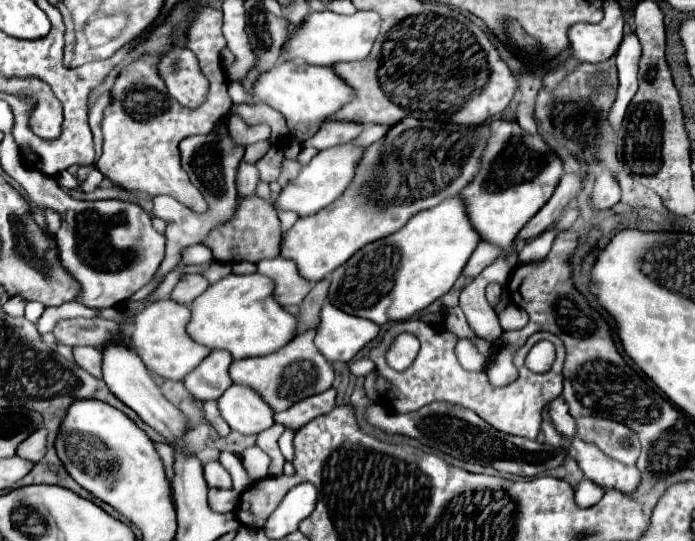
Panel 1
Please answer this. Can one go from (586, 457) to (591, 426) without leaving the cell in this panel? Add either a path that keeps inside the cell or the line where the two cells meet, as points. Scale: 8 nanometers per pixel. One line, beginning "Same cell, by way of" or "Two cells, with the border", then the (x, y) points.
Two cells, with the border (576, 437), (583, 440), (583, 442), (594, 444), (607, 456), (613, 458), (613, 460), (618, 460), (629, 466), (636, 465)

